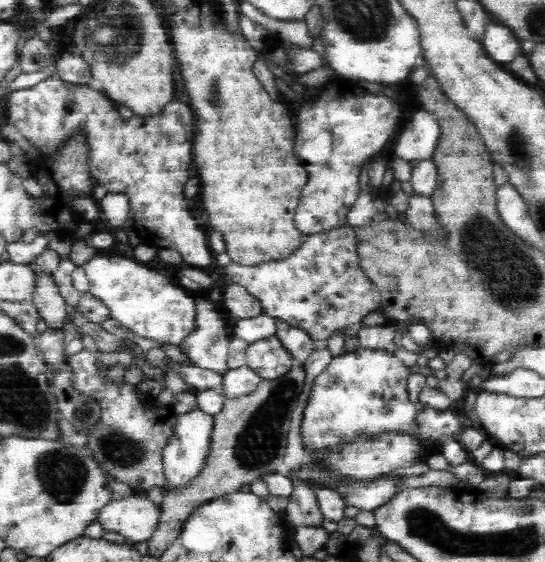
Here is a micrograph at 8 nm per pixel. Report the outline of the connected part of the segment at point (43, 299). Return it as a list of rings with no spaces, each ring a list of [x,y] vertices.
[[[31,260],[26,266],[29,267],[29,271],[35,277],[32,297],[40,318],[45,320],[48,328],[68,327],[65,320],[69,312],[69,306],[60,296],[54,276],[45,272],[45,270],[41,270],[37,260]]]

